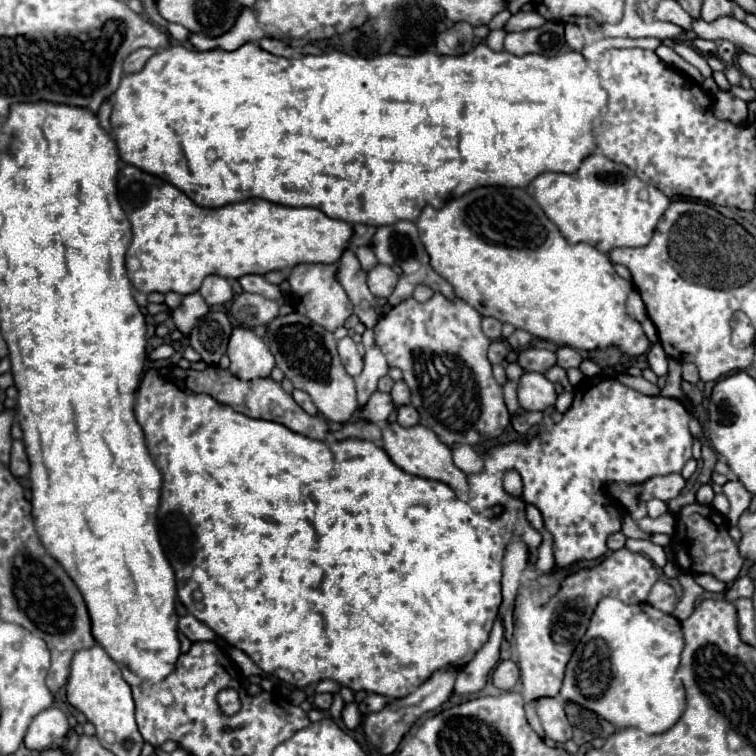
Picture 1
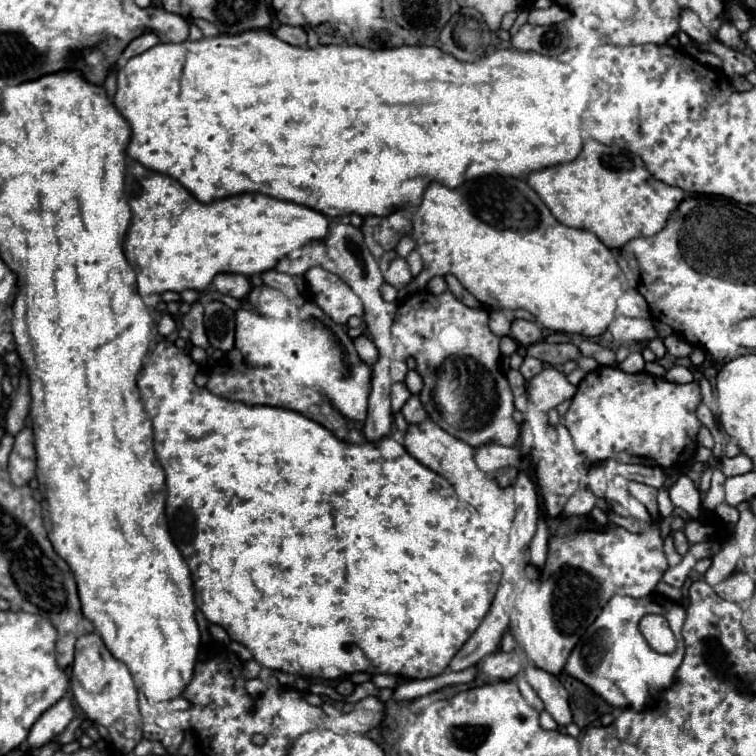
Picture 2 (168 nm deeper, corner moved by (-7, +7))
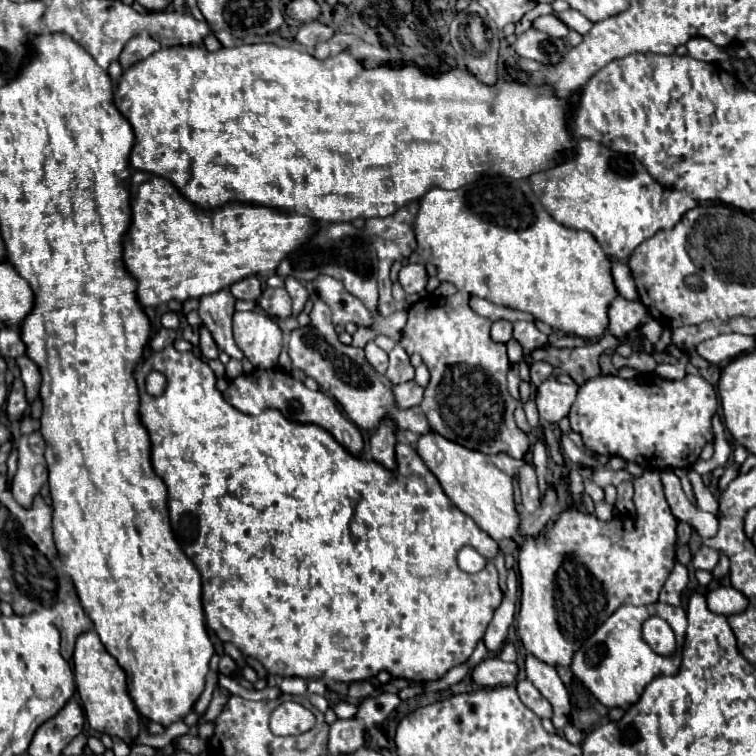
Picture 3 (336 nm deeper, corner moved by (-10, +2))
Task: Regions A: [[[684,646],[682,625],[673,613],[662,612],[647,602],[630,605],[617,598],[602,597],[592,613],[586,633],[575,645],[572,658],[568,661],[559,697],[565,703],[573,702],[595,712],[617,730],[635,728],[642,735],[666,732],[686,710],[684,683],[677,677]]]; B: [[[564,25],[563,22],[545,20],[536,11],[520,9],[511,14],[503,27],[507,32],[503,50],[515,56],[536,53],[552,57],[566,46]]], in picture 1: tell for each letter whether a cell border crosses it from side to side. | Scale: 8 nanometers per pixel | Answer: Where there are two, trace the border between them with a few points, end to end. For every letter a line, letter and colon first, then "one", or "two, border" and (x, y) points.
A: one
B: two, border (547, 21), (538, 27), (507, 33)

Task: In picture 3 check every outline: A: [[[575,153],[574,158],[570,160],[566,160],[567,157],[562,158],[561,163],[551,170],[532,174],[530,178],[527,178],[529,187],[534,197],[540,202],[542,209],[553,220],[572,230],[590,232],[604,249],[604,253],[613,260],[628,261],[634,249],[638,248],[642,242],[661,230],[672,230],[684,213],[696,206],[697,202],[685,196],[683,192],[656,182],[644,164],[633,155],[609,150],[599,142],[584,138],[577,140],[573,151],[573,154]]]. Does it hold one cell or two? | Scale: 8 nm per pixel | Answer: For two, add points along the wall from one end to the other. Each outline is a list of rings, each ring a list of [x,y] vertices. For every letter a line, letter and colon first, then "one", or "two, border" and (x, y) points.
A: one

